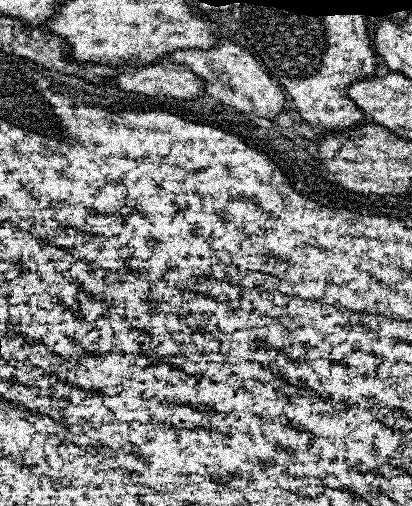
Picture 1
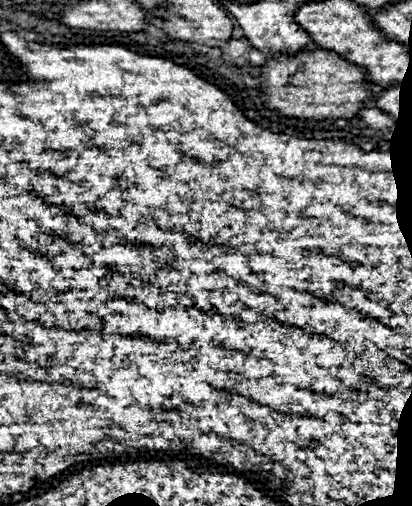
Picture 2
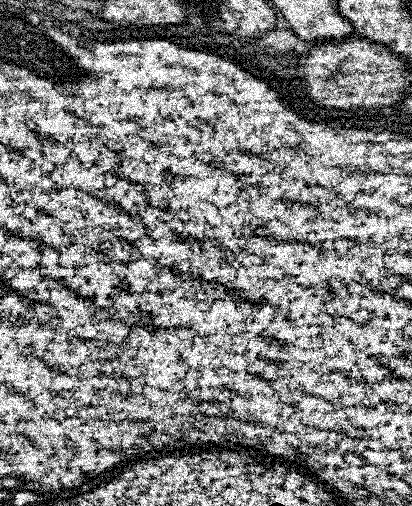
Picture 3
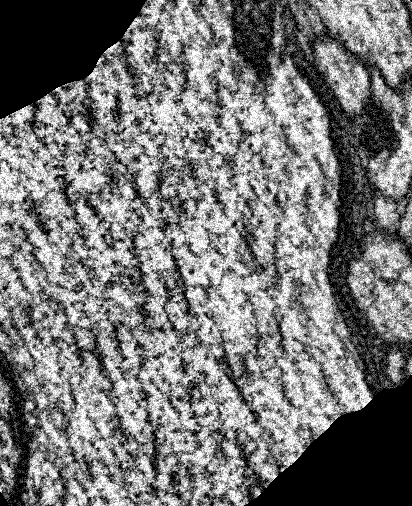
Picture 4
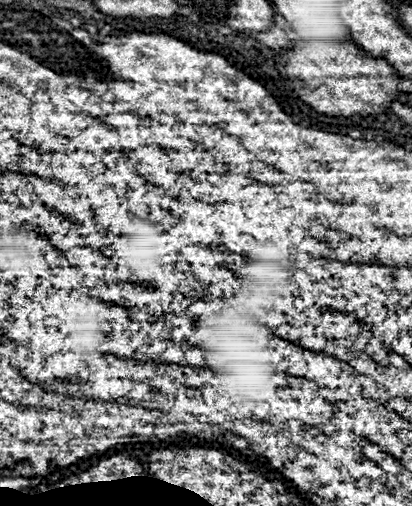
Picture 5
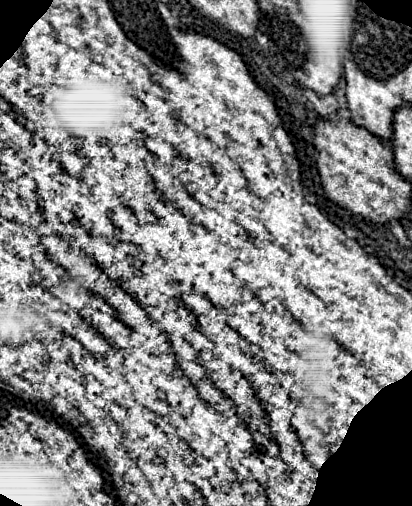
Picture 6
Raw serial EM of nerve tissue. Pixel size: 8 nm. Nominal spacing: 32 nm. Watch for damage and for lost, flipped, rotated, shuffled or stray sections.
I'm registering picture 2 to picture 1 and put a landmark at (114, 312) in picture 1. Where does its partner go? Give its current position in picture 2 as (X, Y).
(73, 249)

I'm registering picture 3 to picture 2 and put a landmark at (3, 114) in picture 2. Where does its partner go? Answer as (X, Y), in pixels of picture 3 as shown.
(50, 110)

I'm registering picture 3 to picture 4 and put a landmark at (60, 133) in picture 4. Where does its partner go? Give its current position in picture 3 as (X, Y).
(46, 280)

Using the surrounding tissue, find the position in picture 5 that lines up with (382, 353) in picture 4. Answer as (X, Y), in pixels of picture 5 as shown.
(396, 122)

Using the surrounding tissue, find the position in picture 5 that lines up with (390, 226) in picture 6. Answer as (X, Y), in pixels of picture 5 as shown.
(386, 107)

